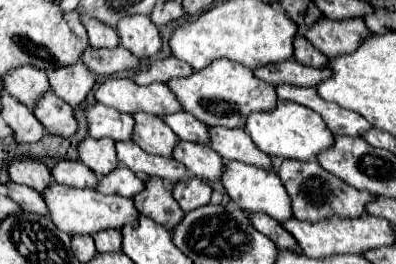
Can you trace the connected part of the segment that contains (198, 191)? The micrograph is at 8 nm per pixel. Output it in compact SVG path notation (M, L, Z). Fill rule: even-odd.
M187 179L187 183L173 185L173 197L183 211L193 211L201 205L207 205L211 199L211 187L201 179Z

